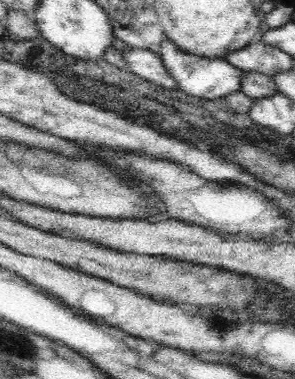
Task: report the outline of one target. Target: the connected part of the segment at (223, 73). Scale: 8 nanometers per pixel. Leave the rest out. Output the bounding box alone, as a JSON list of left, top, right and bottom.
[160,36,244,100]

